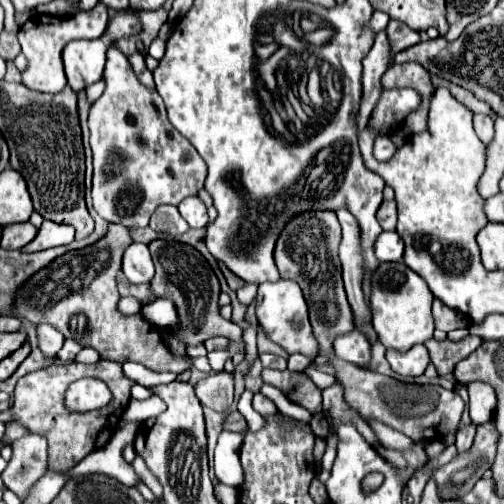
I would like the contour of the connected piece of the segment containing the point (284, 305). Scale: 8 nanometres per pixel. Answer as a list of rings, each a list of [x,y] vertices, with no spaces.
[[[280,279],[276,283],[262,283],[258,287],[258,295],[256,295],[256,316],[259,325],[264,327],[266,335],[274,343],[284,347],[288,353],[302,353],[310,359],[316,359],[318,343],[312,335],[308,307],[306,307],[306,301],[302,297],[302,289],[298,287],[296,281]]]

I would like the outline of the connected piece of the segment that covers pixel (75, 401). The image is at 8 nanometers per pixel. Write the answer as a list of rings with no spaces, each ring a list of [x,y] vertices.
[[[80,379],[68,387],[66,397],[70,411],[88,411],[106,405],[112,395],[100,379]]]

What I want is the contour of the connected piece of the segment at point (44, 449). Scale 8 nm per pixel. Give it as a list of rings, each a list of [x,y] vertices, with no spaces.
[[[26,435],[22,439],[12,441],[12,459],[4,469],[1,478],[6,488],[14,492],[22,503],[32,486],[48,471],[48,443],[40,435]]]

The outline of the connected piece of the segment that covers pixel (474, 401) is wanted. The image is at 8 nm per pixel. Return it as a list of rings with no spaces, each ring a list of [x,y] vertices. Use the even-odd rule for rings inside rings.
[[[474,381],[468,385],[468,393],[470,393],[468,409],[470,409],[472,423],[480,425],[484,421],[490,421],[496,411],[496,393],[494,393],[492,385]]]

